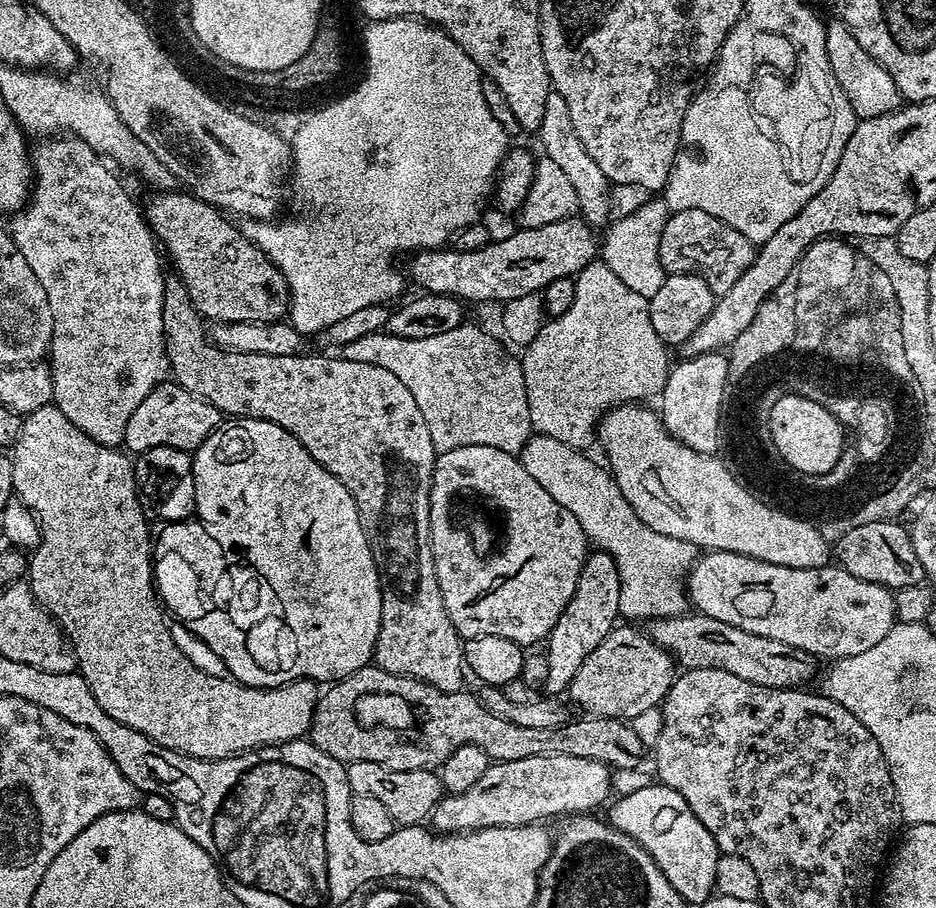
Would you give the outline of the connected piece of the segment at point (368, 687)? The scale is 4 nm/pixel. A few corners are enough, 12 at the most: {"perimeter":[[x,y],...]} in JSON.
{"perimeter":[[369,666],[319,693],[306,736],[347,766],[570,754],[630,770],[631,723],[518,726],[468,690]]}

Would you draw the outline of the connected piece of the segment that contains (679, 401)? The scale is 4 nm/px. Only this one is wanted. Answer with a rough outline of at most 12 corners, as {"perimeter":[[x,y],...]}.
{"perimeter":[[723,351],[681,359],[658,411],[671,436],[719,453]]}

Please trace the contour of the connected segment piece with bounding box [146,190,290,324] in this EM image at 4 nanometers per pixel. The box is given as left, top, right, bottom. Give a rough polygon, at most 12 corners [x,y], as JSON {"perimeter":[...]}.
{"perimeter":[[157,191],[146,219],[205,321],[284,320],[288,283],[221,209]]}

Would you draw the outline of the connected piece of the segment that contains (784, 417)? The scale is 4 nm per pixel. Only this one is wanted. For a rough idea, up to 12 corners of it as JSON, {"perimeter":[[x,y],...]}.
{"perimeter":[[810,398],[770,411],[770,435],[795,472],[833,470],[846,428]]}

